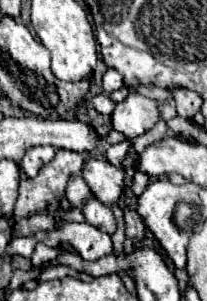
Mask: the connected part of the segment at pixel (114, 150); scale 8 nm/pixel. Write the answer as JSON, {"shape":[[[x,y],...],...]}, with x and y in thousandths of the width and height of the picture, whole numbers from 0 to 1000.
{"shape":[[[609,468],[560,482],[522,478],[517,492],[498,505],[507,532],[560,555],[580,551],[585,535],[604,522],[614,498],[633,482],[638,468]]]}

